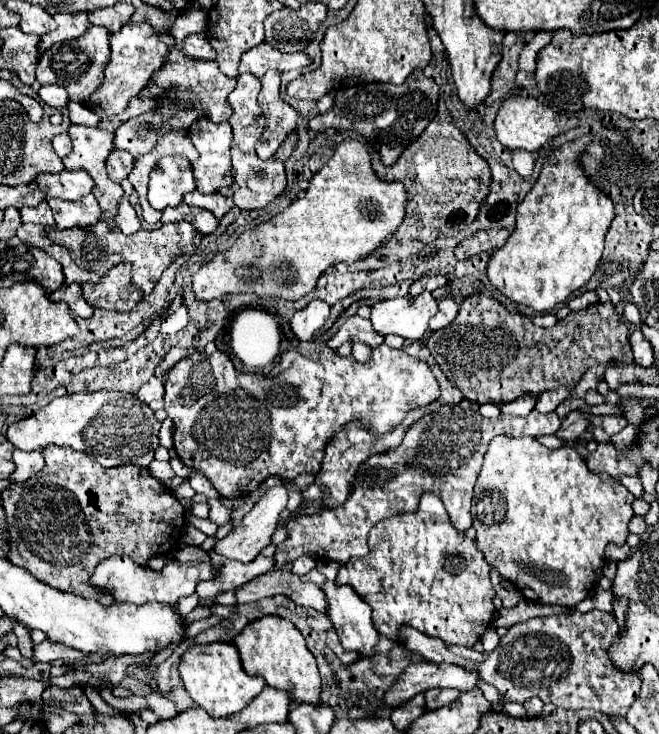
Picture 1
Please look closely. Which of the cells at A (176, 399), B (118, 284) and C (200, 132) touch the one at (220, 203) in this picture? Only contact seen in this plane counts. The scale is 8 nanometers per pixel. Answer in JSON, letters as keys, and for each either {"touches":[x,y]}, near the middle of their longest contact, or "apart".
{"A":"apart","B":"apart","C":{"touches":[206,193]}}

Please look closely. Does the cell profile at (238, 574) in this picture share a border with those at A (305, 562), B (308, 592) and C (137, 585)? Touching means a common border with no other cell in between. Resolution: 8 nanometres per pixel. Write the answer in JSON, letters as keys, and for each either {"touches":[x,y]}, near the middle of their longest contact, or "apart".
{"A":"apart","B":{"touches":[255,577]},"C":{"touches":[213,574]}}

